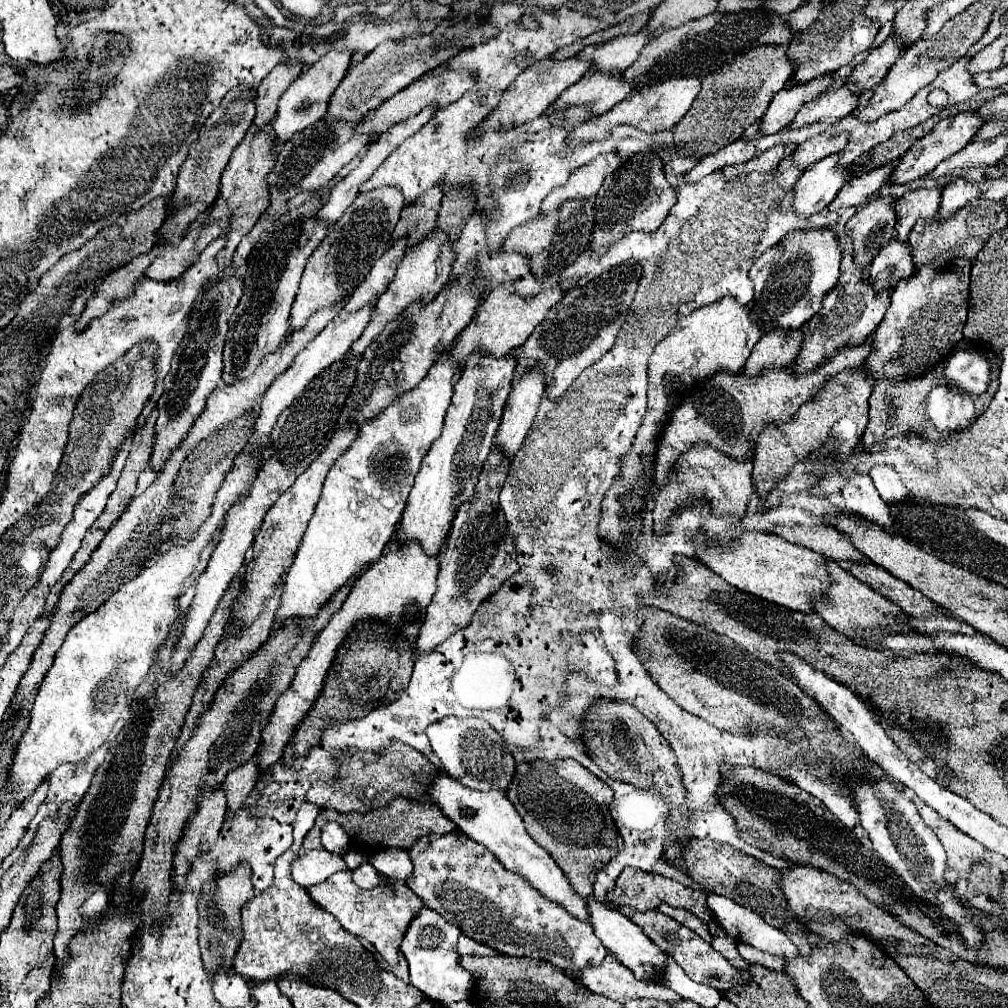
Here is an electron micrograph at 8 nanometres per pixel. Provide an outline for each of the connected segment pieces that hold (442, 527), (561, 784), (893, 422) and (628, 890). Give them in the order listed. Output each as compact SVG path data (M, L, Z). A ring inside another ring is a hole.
M474 350L458 382L454 384L454 396L446 410L442 436L430 446L426 458L422 460L420 472L416 474L416 482L408 496L408 506L404 510L404 518L400 520L400 544L416 538L428 554L436 554L442 548L444 538L452 526L452 518L460 508L460 502L472 494L476 486L476 476L484 466L484 458L492 448L496 428L500 426L502 408L510 394L512 376L516 368L514 352L504 354L504 358L496 358L490 352Z
M572 758L556 762L534 760L516 762L514 778L508 784L506 796L522 816L532 840L548 850L574 892L582 898L592 896L592 886L600 866L604 866L620 846L620 836L608 814L612 788L594 774L588 774L588 770Z
M928 370L928 374L922 374L920 378L906 378L904 382L888 382L890 378L880 378L873 386L872 394L869 398L869 422L866 432L862 436L862 446L870 450L876 442L882 442L890 436L896 434L906 434L908 430L916 430L918 434L926 434L932 440L938 440L940 434L932 430L932 424L928 422L924 408L926 408L926 398L930 390L938 384L934 380L936 370Z
M628 868L624 870L614 888L608 892L608 902L612 902L614 906L632 906L636 908L638 912L646 912L646 910L656 910L662 902L674 906L674 908L686 908L690 910L692 914L696 914L702 922L710 924L712 920L712 912L708 910L706 906L706 894L700 892L700 890L692 890L680 882L674 882L670 878L664 878L660 874L648 874L648 872L642 872L642 870L634 870L634 868Z

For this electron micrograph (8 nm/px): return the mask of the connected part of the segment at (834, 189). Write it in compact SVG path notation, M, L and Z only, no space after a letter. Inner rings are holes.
M842 152L830 154L828 158L810 166L794 186L794 210L804 218L826 208L840 188L854 178L850 166L840 166L838 158Z

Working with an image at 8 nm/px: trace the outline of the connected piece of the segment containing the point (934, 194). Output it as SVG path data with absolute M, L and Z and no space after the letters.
M918 188L896 200L896 236L906 240L918 218L936 218L940 206L940 188Z

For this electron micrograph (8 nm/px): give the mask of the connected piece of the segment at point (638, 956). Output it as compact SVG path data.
M588 898L586 908L588 908L588 916L590 916L590 926L594 928L594 934L602 940L602 944L608 948L608 952L612 952L624 966L628 966L636 974L636 978L652 980L652 970L656 966L660 966L662 950L658 946L654 946L654 942L642 932L642 928L638 928L630 918L626 918L618 910L612 910L604 902Z

